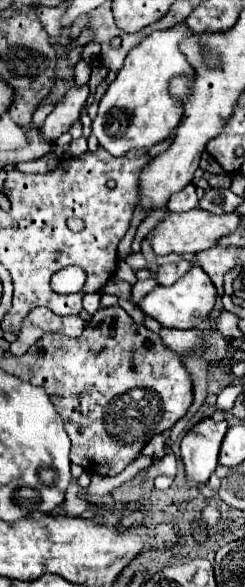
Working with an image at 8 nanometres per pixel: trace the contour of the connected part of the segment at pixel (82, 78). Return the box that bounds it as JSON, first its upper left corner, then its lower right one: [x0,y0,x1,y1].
[75,61,92,87]

